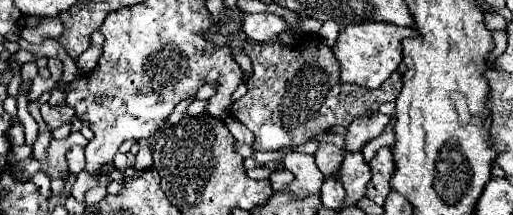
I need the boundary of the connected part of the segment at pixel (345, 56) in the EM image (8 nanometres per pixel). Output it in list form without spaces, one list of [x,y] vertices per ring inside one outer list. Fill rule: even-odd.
[[[364,21],[364,23],[354,23],[348,25],[338,33],[336,43],[332,45],[334,57],[340,63],[340,79],[342,83],[352,83],[360,85],[366,89],[378,89],[392,71],[398,69],[402,61],[402,45],[400,41],[404,37],[414,37],[416,29],[414,27],[398,27],[394,23],[374,23],[374,21]]]

